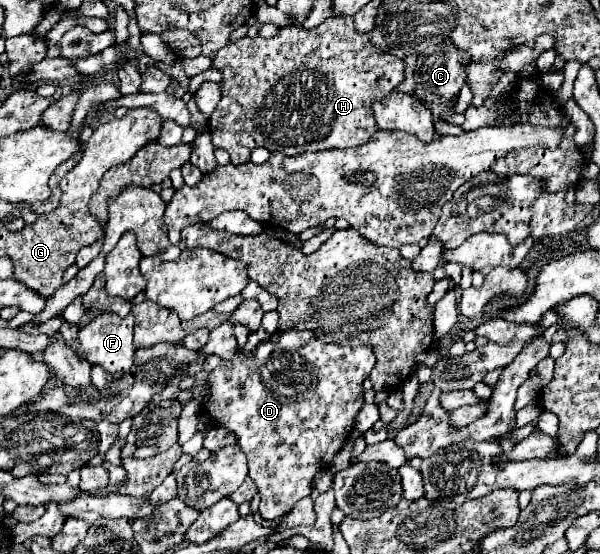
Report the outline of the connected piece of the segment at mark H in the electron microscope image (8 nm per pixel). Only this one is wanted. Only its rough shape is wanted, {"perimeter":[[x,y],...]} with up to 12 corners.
{"perimeter":[[353,18],[213,58],[231,164],[367,144],[403,60]]}

